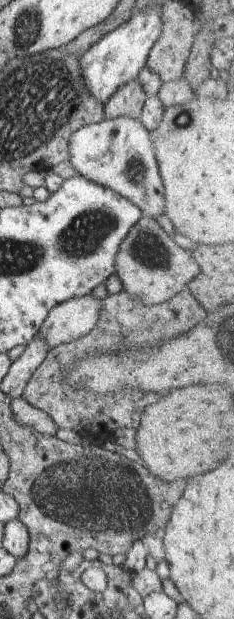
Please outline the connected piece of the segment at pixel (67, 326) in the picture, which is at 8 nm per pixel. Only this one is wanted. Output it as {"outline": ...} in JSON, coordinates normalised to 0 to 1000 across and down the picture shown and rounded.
{"outline":[[[393,475],[261,488],[214,501],[158,544],[197,553],[205,565],[222,565],[222,562],[239,562],[261,556],[316,553],[316,549],[368,543],[410,527],[432,499],[436,486],[410,485]]]}

